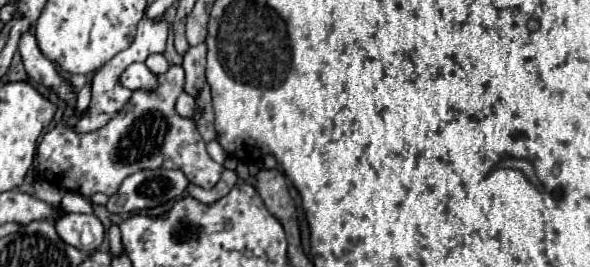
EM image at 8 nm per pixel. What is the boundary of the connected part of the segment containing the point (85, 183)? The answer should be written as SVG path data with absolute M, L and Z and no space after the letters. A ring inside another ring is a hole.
M26 32L22 38L20 38L20 54L22 54L22 62L24 62L24 68L28 72L28 76L32 80L36 80L38 84L46 86L46 88L52 88L60 100L66 102L66 110L62 114L62 120L54 126L54 130L48 130L42 138L42 142L38 144L38 150L36 150L36 158L38 158L38 170L40 174L54 186L60 186L68 192L78 192L82 196L90 196L90 194L96 194L96 192L102 192L106 196L112 196L118 192L120 184L124 182L124 178L136 174L138 170L156 170L156 168L176 168L176 170L182 170L184 176L188 178L188 182L192 184L198 184L202 188L212 188L224 166L222 164L216 164L208 152L206 152L206 142L202 140L198 128L196 128L196 122L192 118L182 118L174 104L176 104L176 98L184 92L184 68L178 66L178 64L170 64L168 72L164 74L158 74L158 86L154 90L134 90L132 92L132 98L128 100L128 104L108 122L104 124L102 128L94 130L94 132L86 132L86 134L80 134L74 130L74 126L68 126L68 120L74 118L76 114L76 88L64 80L54 62L50 62L38 48L36 44L36 38Z

